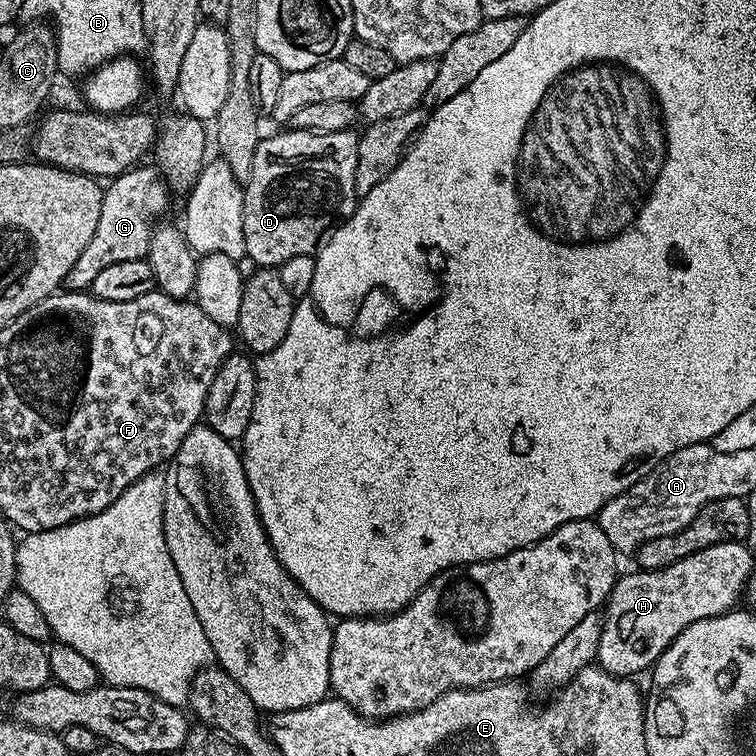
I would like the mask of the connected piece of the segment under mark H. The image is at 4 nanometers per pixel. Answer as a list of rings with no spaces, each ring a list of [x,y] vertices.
[[[727,540],[718,546],[706,546],[706,550],[698,550],[665,568],[645,568],[628,572],[625,576],[623,573],[602,608],[604,625],[595,663],[621,678],[639,677],[639,672],[647,673],[655,665],[659,656],[672,645],[674,638],[686,630],[686,626],[694,626],[694,622],[733,611],[739,605],[736,603],[741,603],[744,587],[754,574],[752,552],[746,545],[738,540]]]

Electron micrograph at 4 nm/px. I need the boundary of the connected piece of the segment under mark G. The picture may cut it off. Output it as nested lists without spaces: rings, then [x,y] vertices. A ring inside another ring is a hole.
[[[144,167],[130,168],[107,181],[94,238],[90,238],[86,250],[82,250],[82,258],[78,258],[74,266],[70,266],[66,284],[71,291],[83,292],[91,289],[96,275],[106,270],[106,266],[114,266],[114,262],[134,262],[147,257],[153,227],[168,208],[170,189],[159,168]]]

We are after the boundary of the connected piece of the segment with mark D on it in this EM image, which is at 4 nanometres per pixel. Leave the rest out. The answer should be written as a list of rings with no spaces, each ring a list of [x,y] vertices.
[[[289,127],[276,131],[280,132],[273,136],[265,135],[258,150],[254,150],[254,167],[250,169],[250,178],[243,185],[242,234],[246,238],[244,255],[249,261],[253,260],[253,265],[279,269],[290,262],[290,258],[313,255],[332,229],[354,214],[358,203],[356,171],[360,137],[352,130],[311,132]]]

